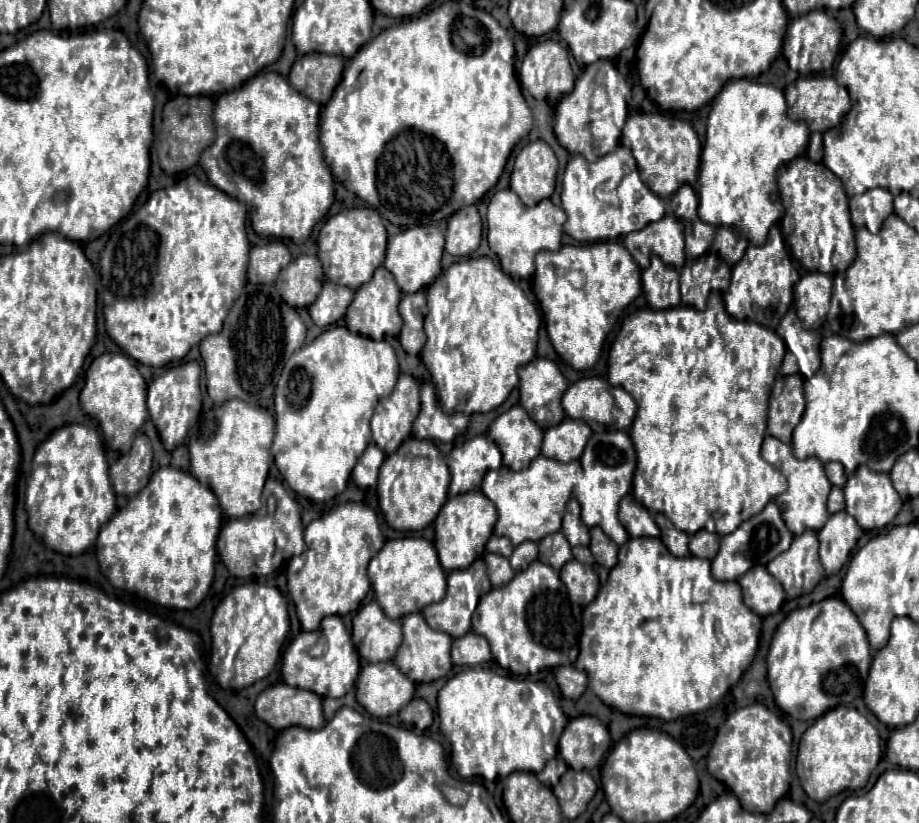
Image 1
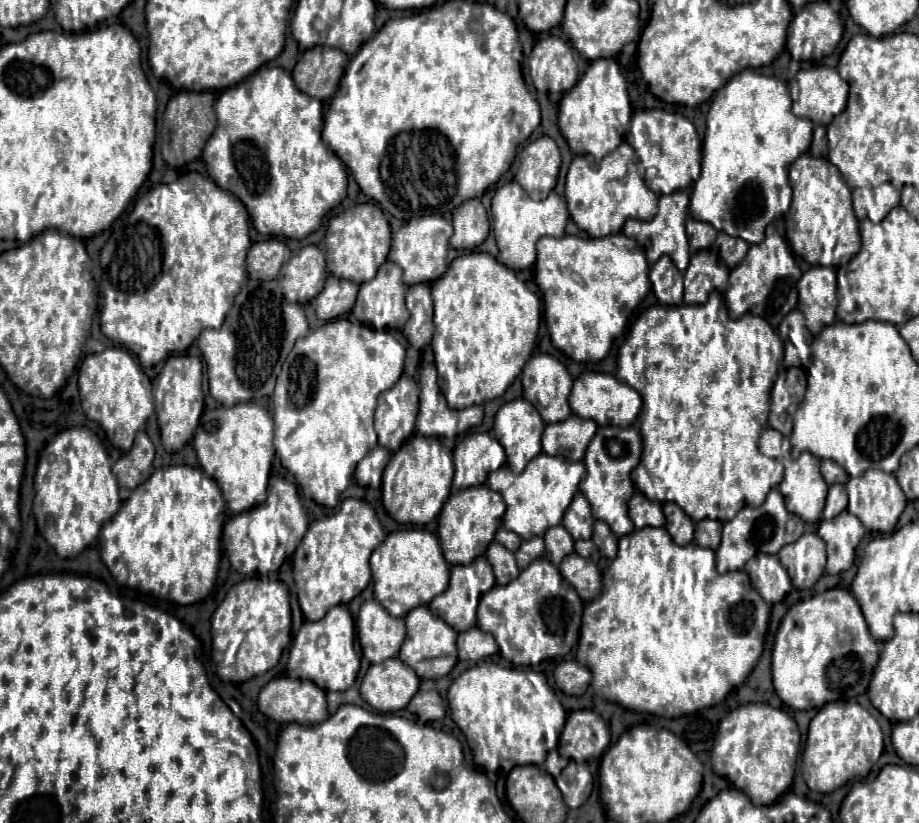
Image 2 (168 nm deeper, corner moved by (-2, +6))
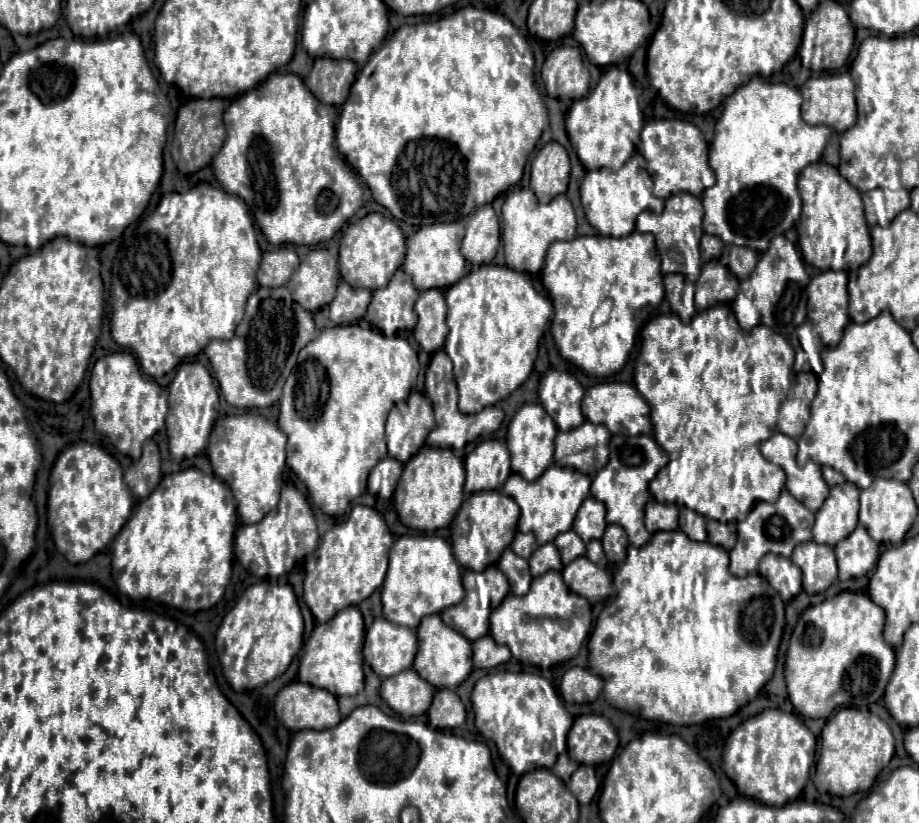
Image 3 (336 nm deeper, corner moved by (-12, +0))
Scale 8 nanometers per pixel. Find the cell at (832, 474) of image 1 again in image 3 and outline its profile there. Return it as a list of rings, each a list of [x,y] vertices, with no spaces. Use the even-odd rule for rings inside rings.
[[[822,467],[822,477],[824,477],[824,481],[826,481],[830,487],[832,487],[832,485],[838,485],[840,481],[846,481],[844,475],[842,475],[840,471],[832,469],[832,467]]]

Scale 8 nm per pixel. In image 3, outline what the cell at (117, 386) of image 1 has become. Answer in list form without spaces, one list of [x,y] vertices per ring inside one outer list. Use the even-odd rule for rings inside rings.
[[[112,353],[94,363],[90,373],[90,395],[96,431],[108,437],[120,453],[138,461],[144,441],[164,425],[168,413],[168,401],[162,387],[142,375],[130,353]]]

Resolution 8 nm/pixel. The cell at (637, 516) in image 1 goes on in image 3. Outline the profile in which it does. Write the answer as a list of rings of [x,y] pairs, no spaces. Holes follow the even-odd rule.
[[[650,499],[646,505],[646,529],[650,533],[674,531],[678,529],[678,513],[676,505],[664,505]]]

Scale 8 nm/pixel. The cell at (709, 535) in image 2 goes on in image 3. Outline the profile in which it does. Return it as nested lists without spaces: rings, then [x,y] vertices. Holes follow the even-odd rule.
[[[714,519],[706,521],[706,531],[708,531],[708,541],[714,545],[724,547],[726,551],[732,549],[732,545],[736,543],[736,527],[734,523],[720,523]]]

